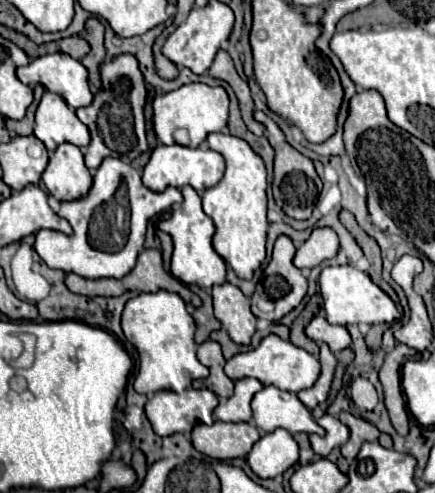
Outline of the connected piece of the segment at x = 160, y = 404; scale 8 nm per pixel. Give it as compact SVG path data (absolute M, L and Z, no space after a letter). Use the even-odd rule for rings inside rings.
M186 388L184 392L160 390L144 406L146 416L158 436L170 436L174 432L190 432L194 422L212 424L214 408L218 406L216 394L202 388Z

